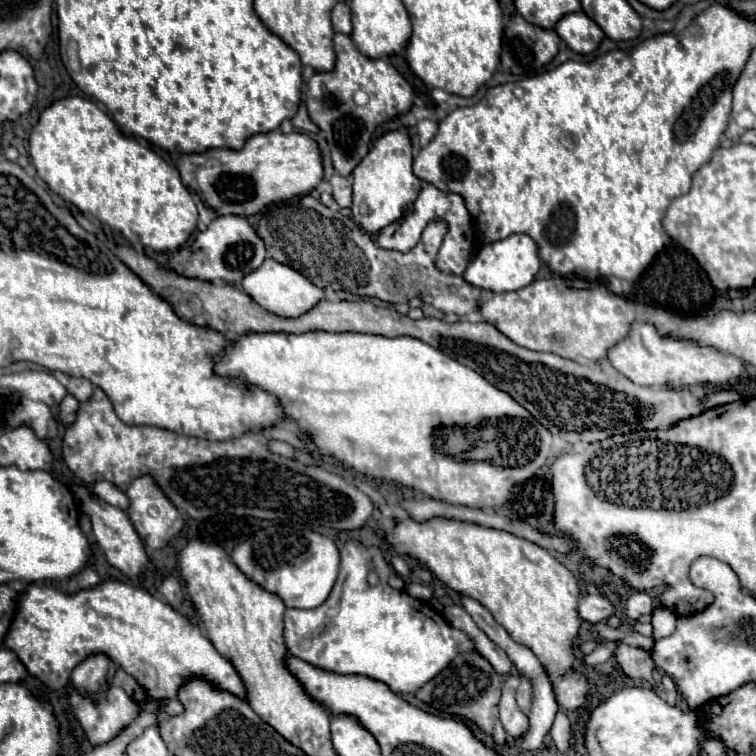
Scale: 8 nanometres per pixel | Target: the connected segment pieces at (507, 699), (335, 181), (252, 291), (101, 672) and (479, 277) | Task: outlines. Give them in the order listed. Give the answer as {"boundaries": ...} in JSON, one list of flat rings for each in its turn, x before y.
{"boundaries":[[[510,675,504,683,502,689,502,699,500,699,500,721,506,729,508,735,512,737,522,737,528,731,528,717,520,711,516,705,516,689,520,685,520,675]],[[334,173,330,179,332,185,332,195,340,207,350,207,352,205,352,183,350,179]],[[266,257,262,267,252,271,244,277,242,289,264,309,280,315,280,317,300,317,302,313,308,313,318,301,324,299,324,291,312,285,306,277,302,277,298,271,290,269,288,265,282,265,274,261,272,257]],[[90,655,86,661,82,661,74,671,72,671,72,683,76,685,78,691,82,693,98,693,100,687,106,683,110,661,104,655]],[[510,235,502,241,490,243,478,251,478,255,470,261,466,267,466,273,462,277,480,289,492,291,492,293,506,293,506,291,518,291,534,281,534,275,538,273,542,261,538,257,536,245,528,235]]]}

